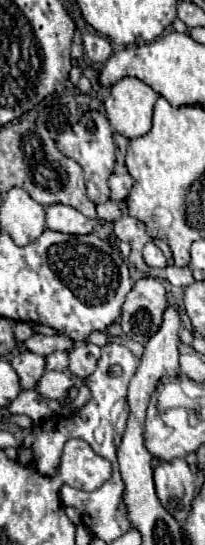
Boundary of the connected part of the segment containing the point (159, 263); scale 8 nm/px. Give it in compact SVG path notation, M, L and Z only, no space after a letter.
M152 240L144 246L144 262L150 268L166 268L166 258L164 258L164 254L160 252L160 248Z

